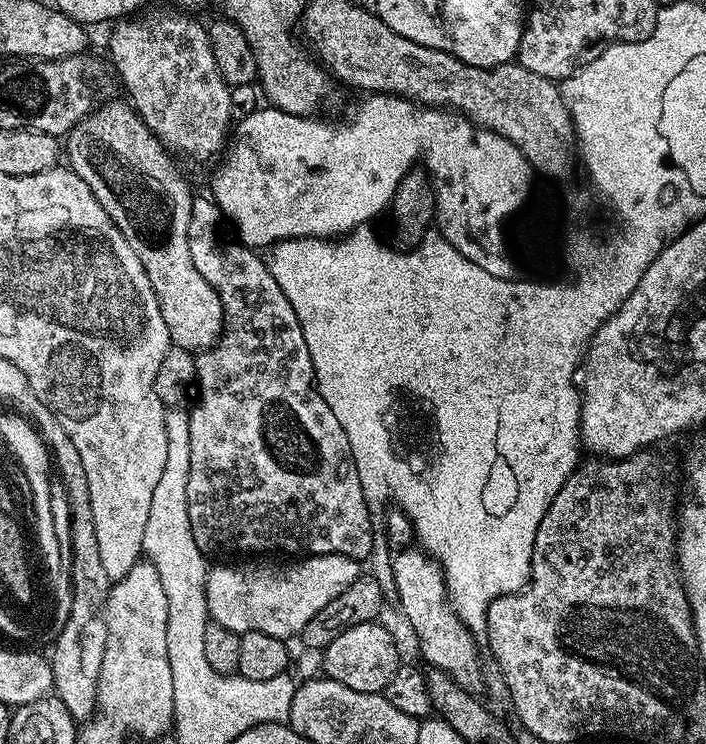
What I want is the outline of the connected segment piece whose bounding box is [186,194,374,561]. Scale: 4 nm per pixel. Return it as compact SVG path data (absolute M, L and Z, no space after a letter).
M196 194L196 195L193 195L193 197L192 197L192 205L191 205L191 206L190 206L190 226L189 226L189 227L188 227L188 239L187 239L187 241L186 241L186 242L187 242L187 243L188 243L188 245L189 245L189 246L190 246L190 258L194 258L194 266L198 266L198 274L202 274L202 278L206 278L206 282L210 282L210 286L214 286L214 290L215 290L215 291L216 291L216 293L217 293L217 294L218 294L218 298L219 298L219 299L220 299L220 301L221 301L221 302L222 302L222 310L223 310L223 311L224 311L224 330L223 330L223 332L221 332L221 334L220 334L220 339L219 339L219 340L217 340L217 341L216 341L216 347L215 347L215 348L209 348L209 349L207 349L207 350L205 350L205 351L203 351L203 352L201 352L201 353L199 353L199 355L197 355L197 356L196 356L196 382L195 382L195 387L196 387L196 388L197 388L197 389L198 389L198 392L199 392L199 388L200 388L200 397L198 397L198 398L197 398L197 400L196 400L196 405L194 405L194 406L193 406L193 408L190 408L190 411L189 411L189 412L188 412L188 421L189 421L189 422L190 422L190 482L186 482L186 502L187 502L187 503L188 503L188 513L189 513L189 514L190 514L190 530L191 530L191 531L192 531L192 533L193 533L193 534L194 534L194 542L198 542L198 550L199 550L199 551L200 551L200 552L201 552L201 554L203 554L203 556L204 556L204 557L206 557L206 558L213 558L213 557L212 557L212 556L220 556L220 555L222 555L222 554L223 554L223 552L240 552L240 551L242 551L242 550L243 550L243 548L264 548L264 547L266 547L266 546L267 546L267 544L272 544L272 543L274 543L274 542L275 542L275 540L293 540L293 542L294 542L294 543L296 543L296 544L297 544L297 546L298 546L298 547L300 547L300 548L301 548L301 550L302 550L302 551L301 551L301 553L304 553L304 554L307 554L307 555L309 555L309 556L325 556L325 555L326 555L326 554L338 554L338 555L339 555L339 556L351 556L351 557L352 557L352 559L353 559L353 560L359 560L359 561L363 561L363 560L364 560L364 559L365 559L365 558L368 558L368 557L371 557L371 554L372 554L372 537L373 537L373 535L374 535L374 529L372 529L372 516L373 516L373 513L372 513L372 512L371 512L371 511L370 511L370 509L369 509L369 507L368 507L368 503L367 503L367 502L366 502L366 498L365 498L365 497L364 497L364 495L363 495L363 494L362 494L362 482L358 482L358 470L357 470L357 469L356 469L356 467L355 467L355 466L354 466L354 458L353 458L353 457L352 457L352 451L351 451L351 450L350 450L350 442L346 442L346 430L342 430L342 426L341 426L341 425L340 425L340 423L339 423L339 422L338 422L338 418L334 418L334 410L330 410L330 406L326 406L326 402L325 402L325 401L324 401L324 399L323 399L323 398L322 398L322 394L321 394L321 393L320 393L320 392L319 392L319 390L317 390L317 388L316 388L316 375L315 375L315 374L314 374L314 366L313 366L313 365L312 365L312 359L311 359L311 358L310 358L310 350L309 350L309 349L308 349L308 347L307 347L307 346L306 346L306 338L305 338L305 337L304 337L304 335L303 335L303 334L302 334L302 326L301 326L301 325L300 325L300 323L299 323L299 322L298 322L298 314L294 314L294 306L290 306L290 302L289 302L289 301L288 301L288 299L287 299L287 298L286 298L286 294L282 294L282 286L278 286L278 282L274 282L274 274L273 274L273 273L272 273L272 270L271 270L271 267L269 267L269 265L268 265L268 264L267 264L267 263L265 263L265 261L264 261L264 264L263 264L263 262L262 262L262 261L260 261L260 256L261 256L261 253L260 253L260 252L259 252L259 251L256 251L256 250L253 250L253 249L251 249L251 248L248 248L248 247L247 247L247 246L246 246L246 245L245 245L245 244L241 244L241 243L239 243L239 242L233 242L233 244L231 244L231 242L230 242L230 241L228 241L228 240L223 240L223 238L222 238L222 237L220 237L220 236L216 236L216 219L218 219L218 218L219 218L219 219L221 219L221 216L222 216L222 213L221 213L221 211L220 211L220 208L219 208L219 206L217 206L217 205L216 205L216 201L215 201L215 200L213 200L213 199L212 199L212 197L211 197L211 195L208 195L208 194L204 194L204 196L200 196L200 194Z

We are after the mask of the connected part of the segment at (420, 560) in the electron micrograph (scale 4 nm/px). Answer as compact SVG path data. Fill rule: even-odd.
M423 550L400 552L392 556L392 577L396 587L394 599L400 603L426 664L440 668L466 692L480 694L484 688L484 664L480 661L477 637L460 620L448 598L444 570L432 556Z

